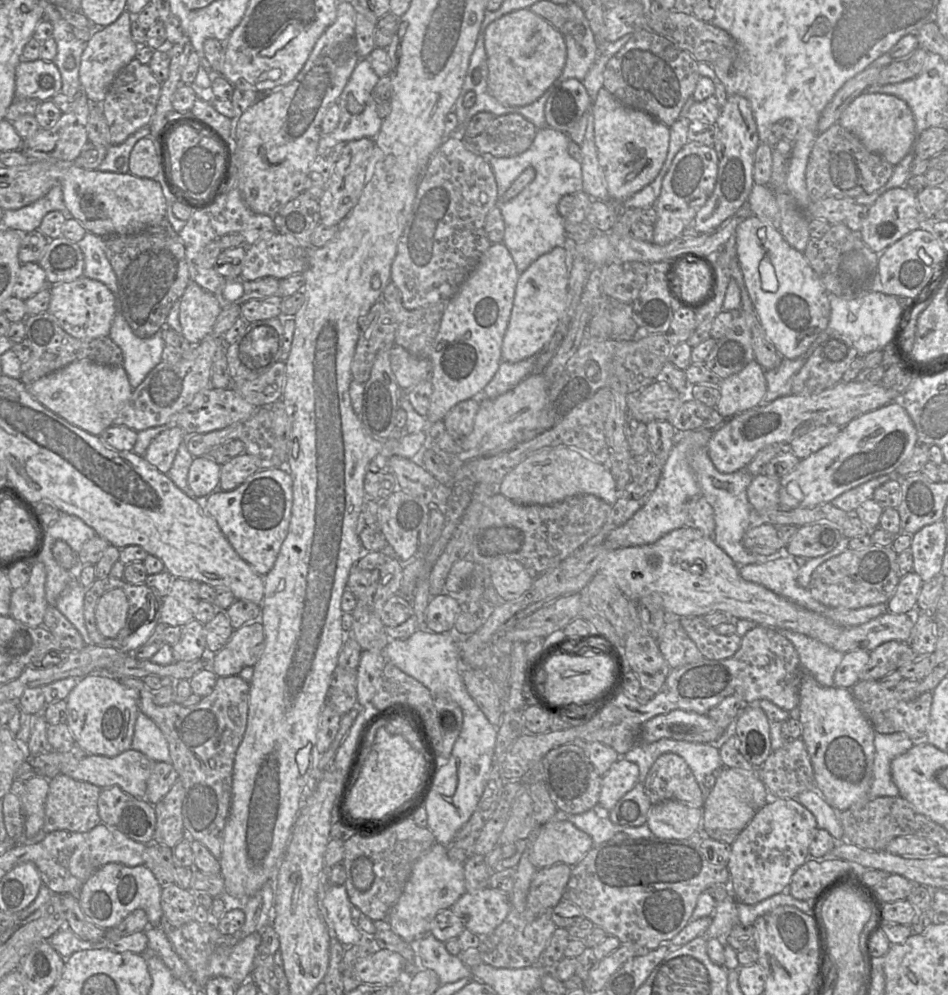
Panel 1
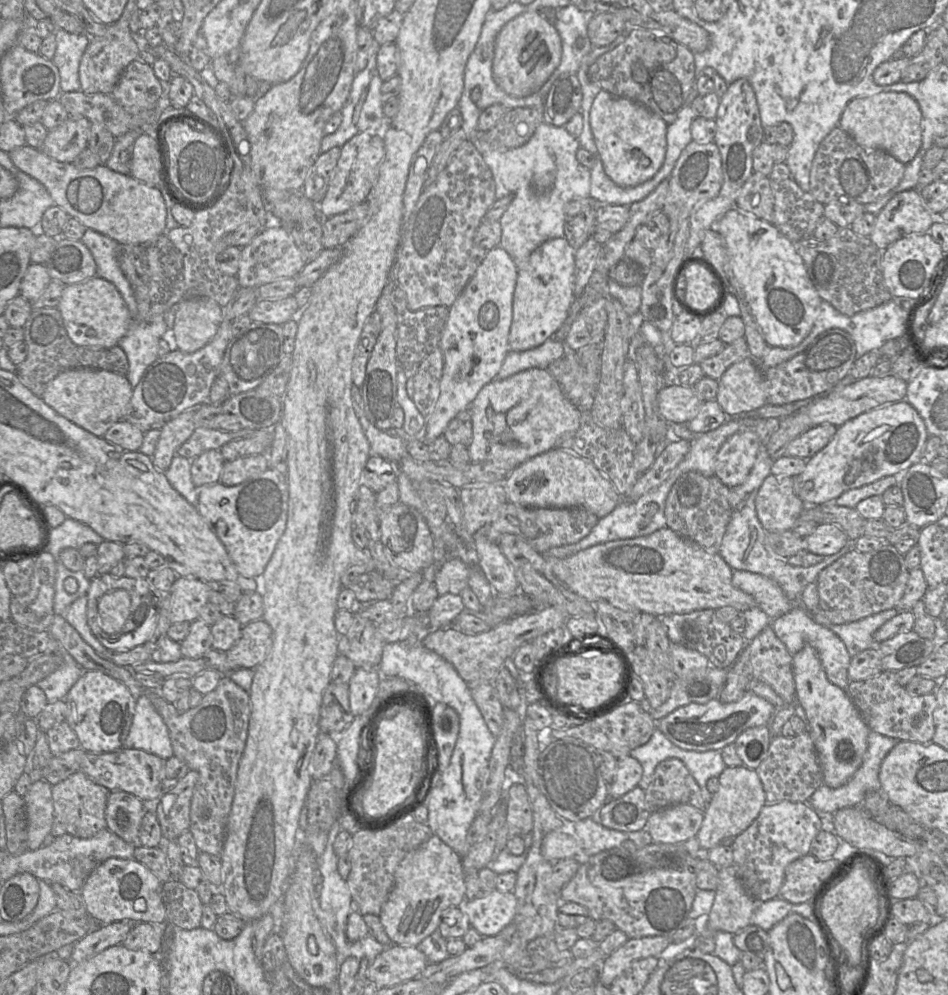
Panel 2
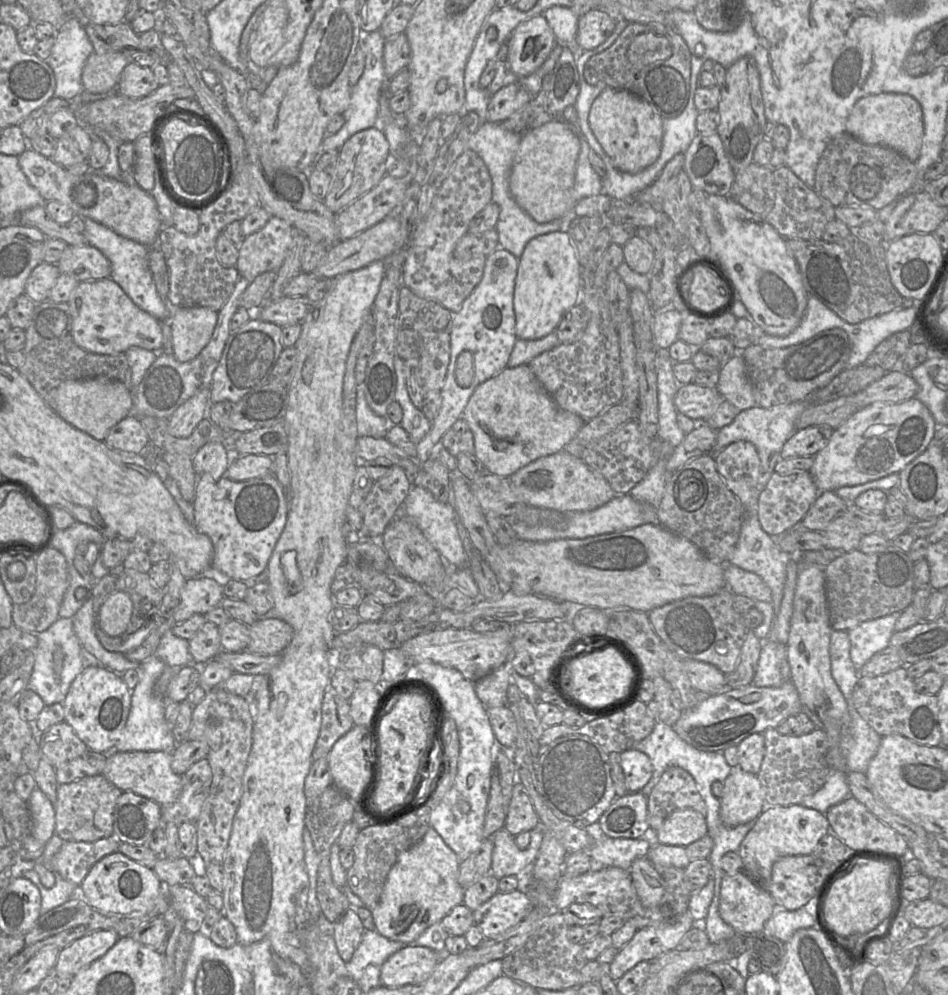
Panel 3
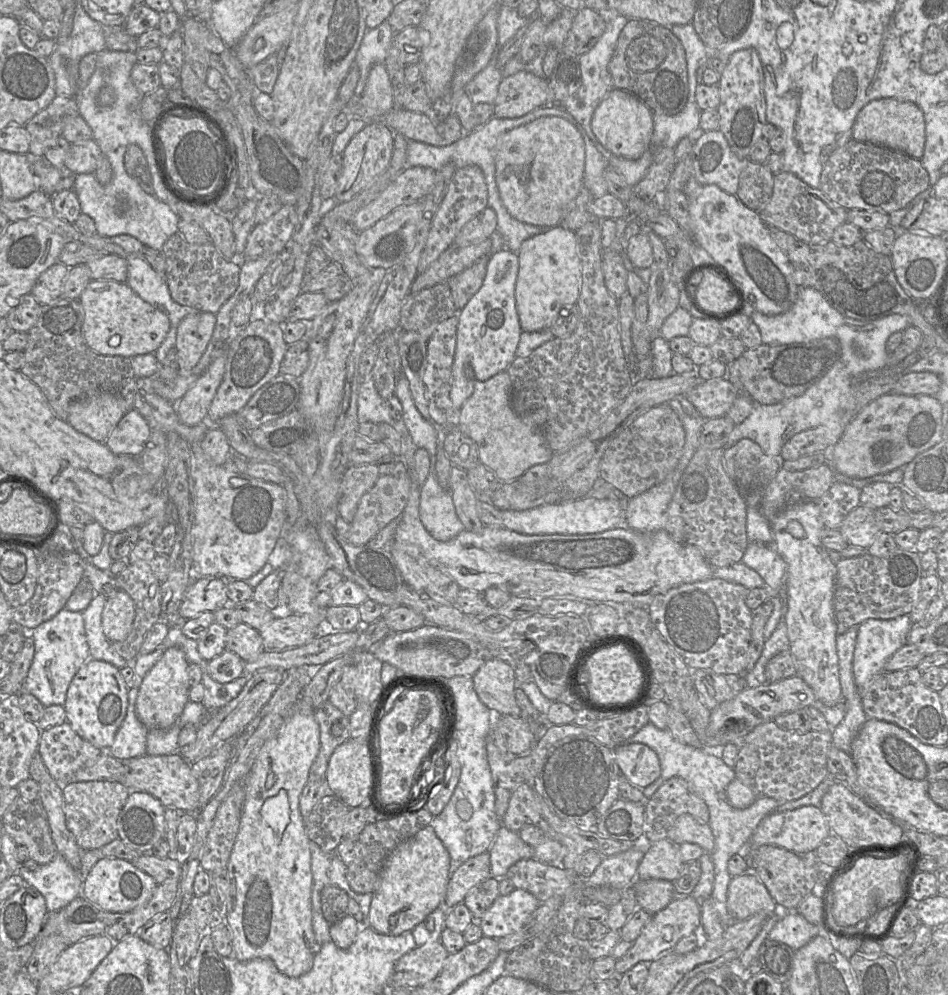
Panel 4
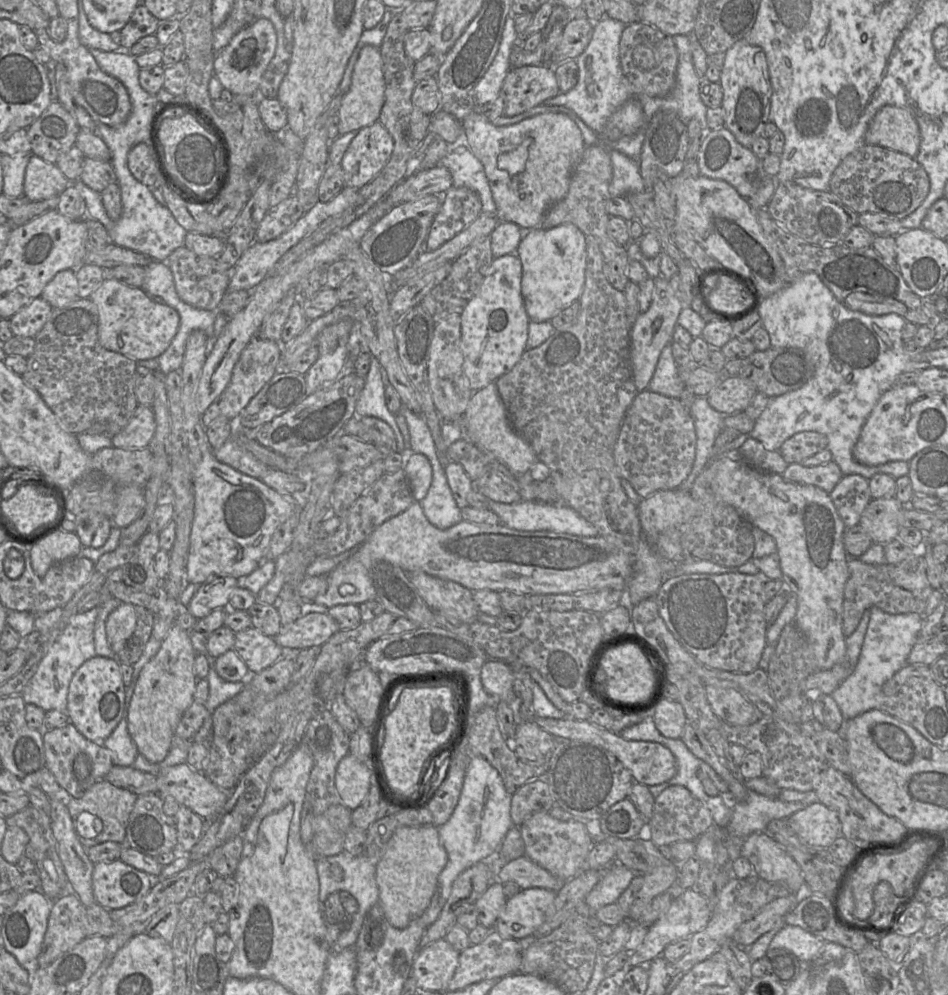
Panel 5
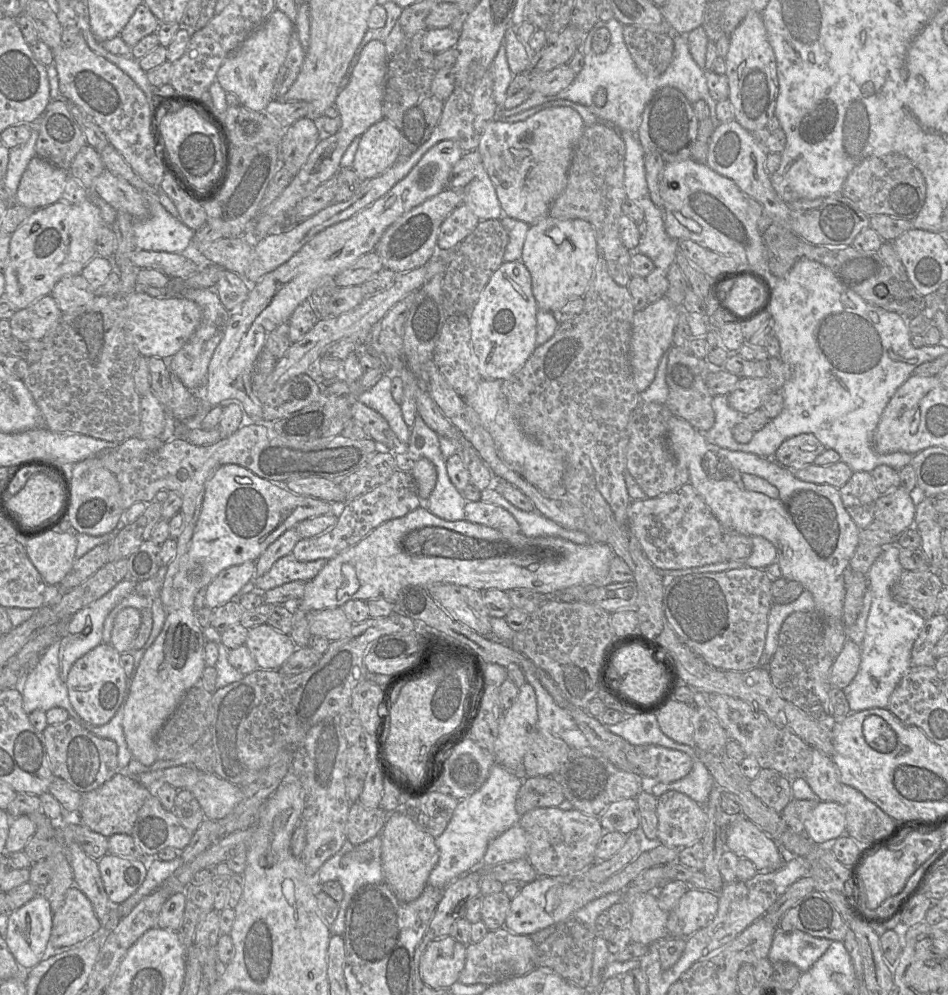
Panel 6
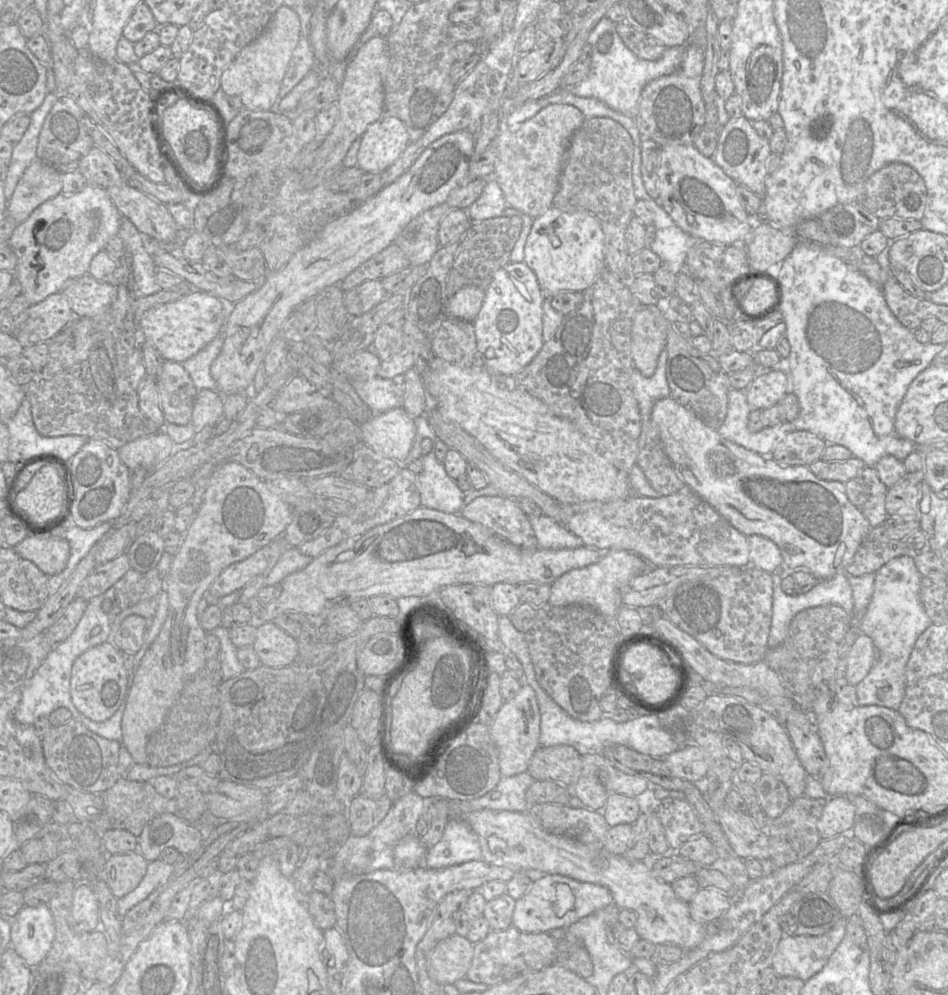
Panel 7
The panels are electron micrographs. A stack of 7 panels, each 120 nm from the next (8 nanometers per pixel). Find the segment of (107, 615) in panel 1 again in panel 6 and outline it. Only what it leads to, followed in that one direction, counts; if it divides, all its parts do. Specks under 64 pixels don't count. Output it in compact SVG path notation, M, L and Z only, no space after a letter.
M133 607L122 609L115 617L111 645L120 653L133 651L133 642L141 625L141 612Z

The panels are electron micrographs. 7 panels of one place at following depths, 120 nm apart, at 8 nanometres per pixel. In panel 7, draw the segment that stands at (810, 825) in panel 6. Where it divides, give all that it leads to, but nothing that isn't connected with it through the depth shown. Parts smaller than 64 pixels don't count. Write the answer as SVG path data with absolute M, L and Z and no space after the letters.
M831 796L823 808L817 828L822 840L838 836L853 828L856 808L847 796Z

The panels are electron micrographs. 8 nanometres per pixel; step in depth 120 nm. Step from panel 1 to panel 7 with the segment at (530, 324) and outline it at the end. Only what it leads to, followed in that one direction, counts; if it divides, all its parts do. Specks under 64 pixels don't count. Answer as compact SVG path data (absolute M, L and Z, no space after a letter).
M552 206L533 220L524 246L524 262L535 273L544 296L563 291L584 292L607 268L599 220L586 211L566 213Z

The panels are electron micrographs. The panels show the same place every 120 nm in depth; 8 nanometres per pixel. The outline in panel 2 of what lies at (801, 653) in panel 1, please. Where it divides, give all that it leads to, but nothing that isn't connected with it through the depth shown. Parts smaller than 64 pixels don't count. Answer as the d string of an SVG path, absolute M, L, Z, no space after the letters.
M800 598L799 603L795 604L788 613L772 620L772 628L775 635L785 645L792 656L799 652L805 645L813 647L817 652L828 680L846 691L850 683L848 667L851 656L844 642L833 631L813 620L811 615L800 604Z

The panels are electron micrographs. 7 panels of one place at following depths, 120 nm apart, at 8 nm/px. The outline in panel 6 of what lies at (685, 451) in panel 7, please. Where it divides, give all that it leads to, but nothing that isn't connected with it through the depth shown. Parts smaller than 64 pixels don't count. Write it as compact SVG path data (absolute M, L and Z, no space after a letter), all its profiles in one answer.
M672 416L667 439L675 460L687 470L689 483L724 529L761 536L774 545L782 578L798 581L812 594L815 611L823 622L825 647L837 658L847 640L842 622L844 571L859 545L860 532L842 503L839 489L801 481L772 458L711 444L703 433Z

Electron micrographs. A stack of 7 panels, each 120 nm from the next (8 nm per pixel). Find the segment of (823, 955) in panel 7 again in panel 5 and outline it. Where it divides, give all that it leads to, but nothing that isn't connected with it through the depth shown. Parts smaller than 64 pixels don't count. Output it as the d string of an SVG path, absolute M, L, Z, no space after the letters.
M784 925L773 937L769 948L783 948L792 952L801 963L811 963L827 942L799 926Z

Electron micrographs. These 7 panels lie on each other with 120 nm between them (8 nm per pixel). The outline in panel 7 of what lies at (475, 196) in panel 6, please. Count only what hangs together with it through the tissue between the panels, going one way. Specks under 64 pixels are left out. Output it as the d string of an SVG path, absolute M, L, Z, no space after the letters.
M491 177L486 180L480 197L466 211L471 221L476 222L503 216L505 206L503 192L496 180Z

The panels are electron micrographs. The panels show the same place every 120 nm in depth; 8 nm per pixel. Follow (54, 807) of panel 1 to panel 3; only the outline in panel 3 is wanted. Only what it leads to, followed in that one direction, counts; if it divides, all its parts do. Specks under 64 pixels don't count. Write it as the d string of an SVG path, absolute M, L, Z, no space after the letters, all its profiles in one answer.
M102 774L59 784L55 803L55 834L64 842L94 842L113 835L113 811L122 791Z

